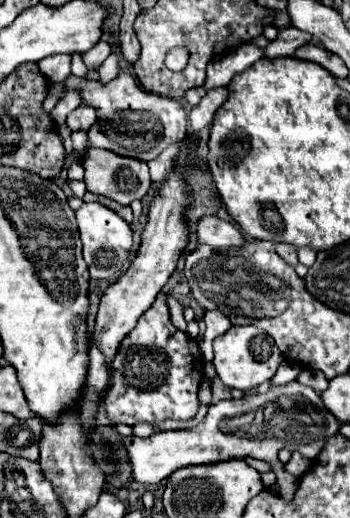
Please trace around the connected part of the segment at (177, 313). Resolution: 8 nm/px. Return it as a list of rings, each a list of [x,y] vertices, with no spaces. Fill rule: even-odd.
[[[173,296],[167,298],[167,304],[169,304],[169,310],[171,310],[171,322],[173,322],[179,330],[187,330],[187,322],[185,322],[185,318],[183,318],[183,306],[181,306]]]

